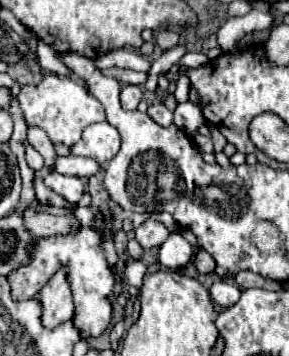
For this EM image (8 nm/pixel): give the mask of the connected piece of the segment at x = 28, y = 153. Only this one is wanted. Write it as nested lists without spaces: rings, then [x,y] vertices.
[[[25,141],[25,159],[27,159],[29,167],[31,167],[31,169],[35,169],[35,171],[43,167],[43,157],[41,157],[41,153],[39,153],[39,151],[35,151],[27,141]]]

